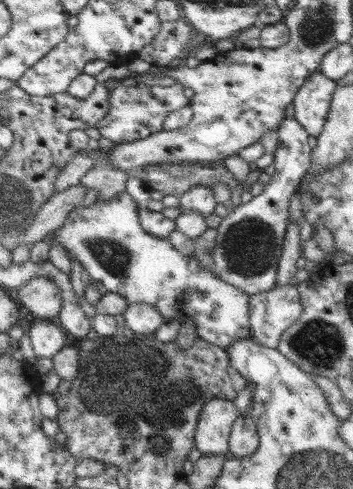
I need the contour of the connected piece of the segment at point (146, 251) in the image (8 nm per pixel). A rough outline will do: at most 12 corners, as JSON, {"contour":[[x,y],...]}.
{"contour":[[121,191],[56,241],[107,292],[224,349],[249,295],[146,233]]}

